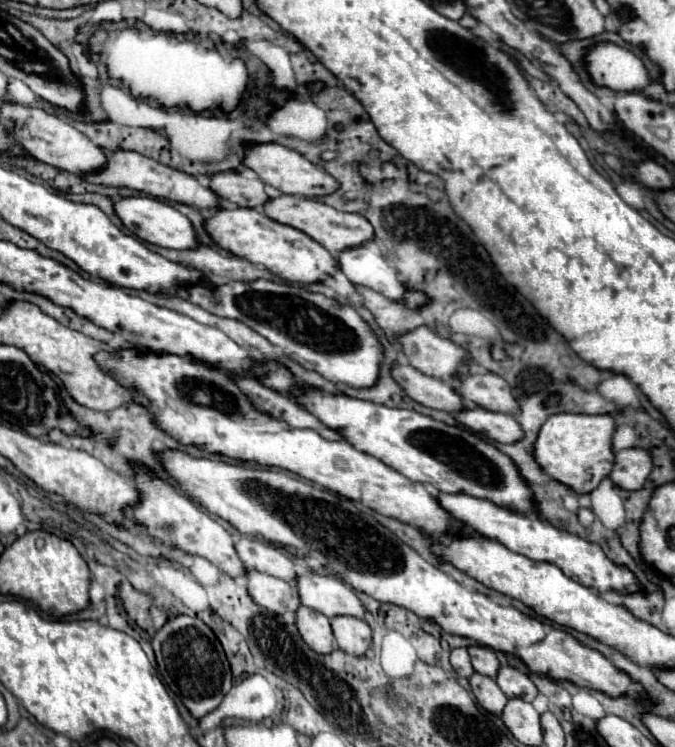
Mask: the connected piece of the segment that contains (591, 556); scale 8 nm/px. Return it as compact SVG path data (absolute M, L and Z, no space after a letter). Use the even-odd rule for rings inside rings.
M439 493L437 495L441 507L455 517L457 521L469 525L473 531L503 543L507 549L521 553L533 561L547 561L557 565L567 577L573 577L577 583L595 589L599 593L605 591L617 591L617 593L631 593L639 589L639 583L635 579L633 573L629 573L629 569L625 567L617 567L613 565L605 553L601 551L601 547L597 543L589 543L577 535L571 535L567 531L559 531L555 529L551 523L543 523L537 515L523 515L523 513L515 513L511 509L499 507L493 501L487 499L479 499L479 497L471 497L465 493Z

